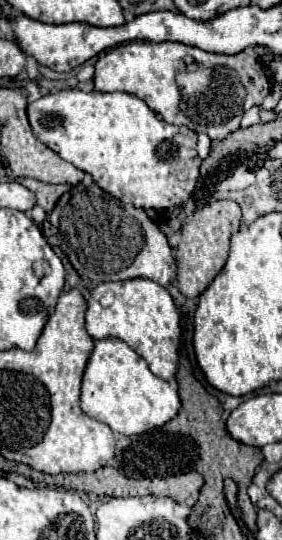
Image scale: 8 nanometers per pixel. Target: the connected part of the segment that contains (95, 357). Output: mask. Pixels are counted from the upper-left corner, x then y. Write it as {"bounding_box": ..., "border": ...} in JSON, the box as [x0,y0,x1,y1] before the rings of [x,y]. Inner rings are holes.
{"bounding_box":[82,338,180,436],"border":[[[118,338],[94,340],[84,378],[82,378],[82,410],[98,420],[108,424],[114,432],[132,436],[144,434],[148,430],[164,426],[180,410],[178,390],[154,376],[142,356],[138,356],[126,342]]]}

